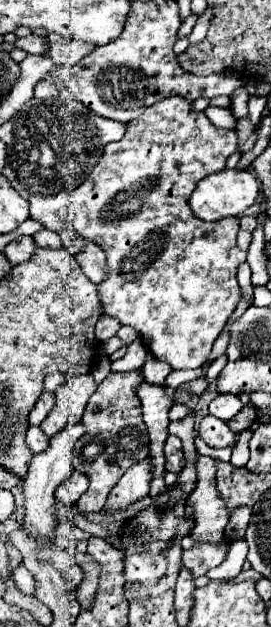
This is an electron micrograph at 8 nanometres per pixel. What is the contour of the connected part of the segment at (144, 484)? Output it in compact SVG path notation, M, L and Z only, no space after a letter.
M146 457L144 461L128 467L128 471L120 477L116 487L110 491L104 509L106 511L116 511L116 509L122 509L128 503L148 495L150 493L150 483L152 483L150 457Z

